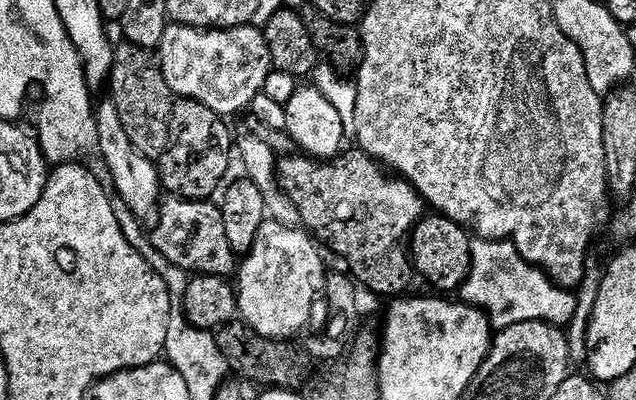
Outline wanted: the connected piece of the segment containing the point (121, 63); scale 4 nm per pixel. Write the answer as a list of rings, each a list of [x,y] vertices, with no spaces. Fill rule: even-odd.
[[[121,42],[114,52],[114,66],[109,78],[110,99],[118,109],[119,118],[126,135],[134,143],[140,154],[158,161],[169,147],[170,123],[176,96],[171,91],[157,56],[130,42]]]

